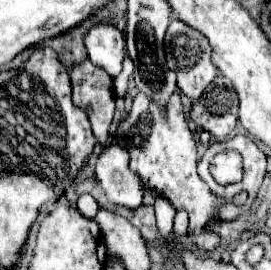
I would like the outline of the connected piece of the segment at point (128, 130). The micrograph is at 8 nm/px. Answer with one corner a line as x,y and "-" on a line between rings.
139,93
133,101
131,113
119,121
111,137
113,141
117,141
117,145
129,151
129,157
131,157
129,169
139,175
143,189
153,191
155,195
169,197
169,201
173,201
173,207
177,211
183,209
189,213
189,231
187,231
189,243
199,251
211,253
219,247
219,235
207,229
207,223
213,217
217,217
219,201
209,193
209,187
197,175
195,139
185,123
185,113
183,113
179,95
173,95
169,99
167,119
163,119
161,111
155,107
155,103
149,97

